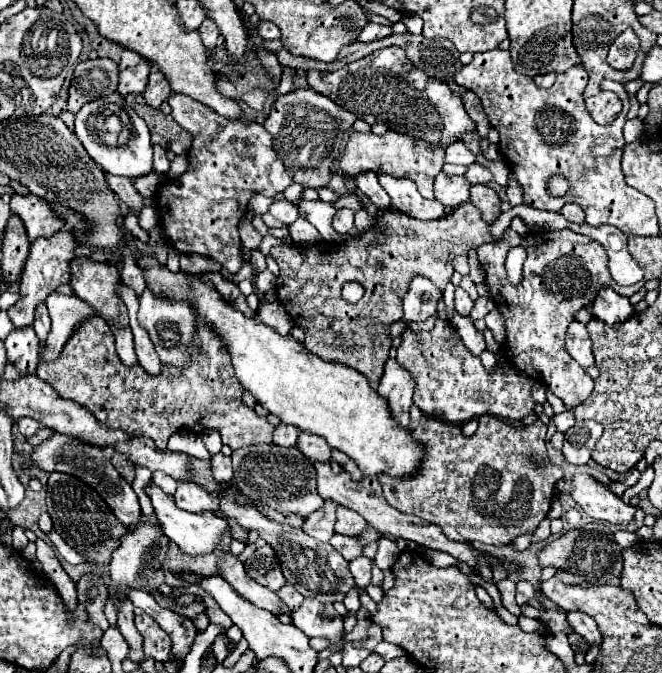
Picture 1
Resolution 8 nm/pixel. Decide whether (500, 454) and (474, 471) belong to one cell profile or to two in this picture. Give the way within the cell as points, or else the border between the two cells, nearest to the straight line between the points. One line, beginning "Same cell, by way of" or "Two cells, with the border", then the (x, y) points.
Same cell, by way of (486, 452)

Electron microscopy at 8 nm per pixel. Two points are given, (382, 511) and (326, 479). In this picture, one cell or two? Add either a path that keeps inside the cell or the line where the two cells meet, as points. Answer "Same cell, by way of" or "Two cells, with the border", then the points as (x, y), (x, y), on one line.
Same cell, by way of (354, 497)

